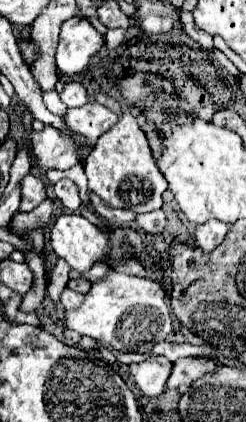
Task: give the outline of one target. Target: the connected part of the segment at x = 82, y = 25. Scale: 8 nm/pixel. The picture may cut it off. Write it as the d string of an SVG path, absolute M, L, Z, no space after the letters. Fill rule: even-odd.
M70 18L60 26L60 40L56 46L56 68L62 74L74 76L88 66L92 52L104 50L104 36L84 18Z

